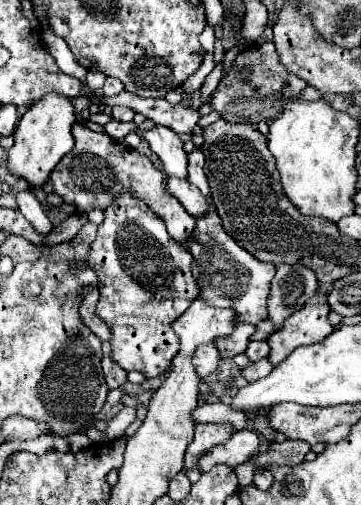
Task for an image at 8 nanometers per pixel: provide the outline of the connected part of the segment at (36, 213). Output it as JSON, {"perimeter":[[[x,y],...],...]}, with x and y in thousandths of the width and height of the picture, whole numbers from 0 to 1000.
{"perimeter":[[[86,378],[53,380],[44,396],[50,414],[105,461],[130,465],[144,455],[147,448],[130,424]]]}

